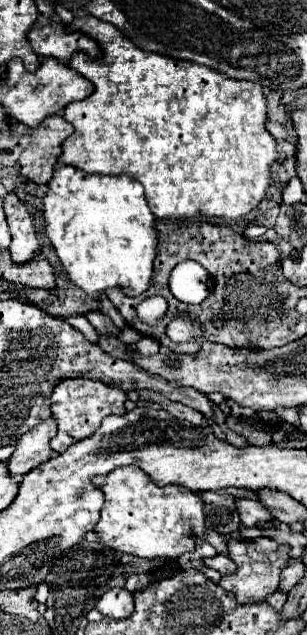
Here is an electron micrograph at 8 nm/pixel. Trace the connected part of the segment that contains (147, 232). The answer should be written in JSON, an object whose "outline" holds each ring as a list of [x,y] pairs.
{"outline":[[[66,164],[56,166],[44,196],[44,228],[70,280],[86,294],[98,296],[106,288],[120,286],[128,296],[138,296],[148,288],[158,232],[154,230],[154,214],[144,198],[144,186],[132,176],[100,176]]]}

